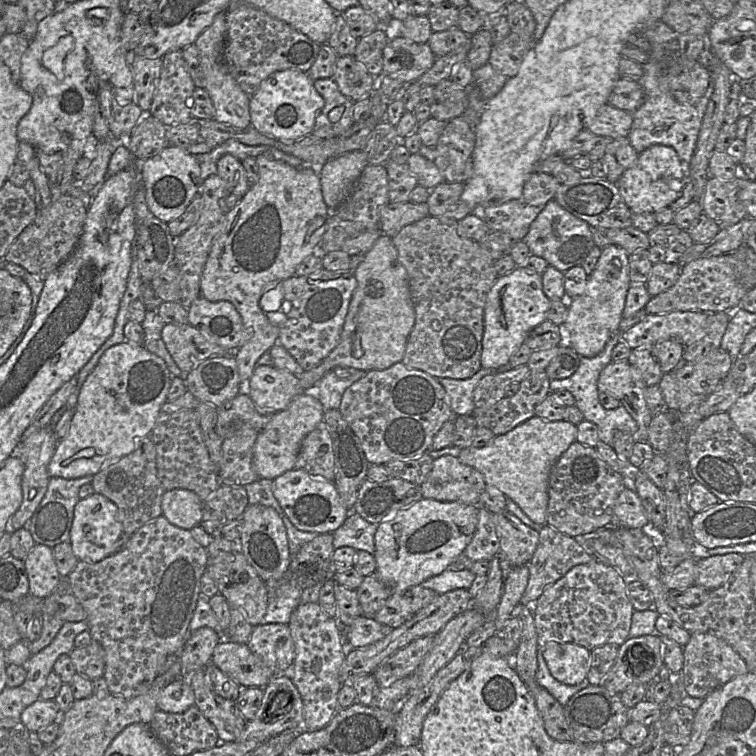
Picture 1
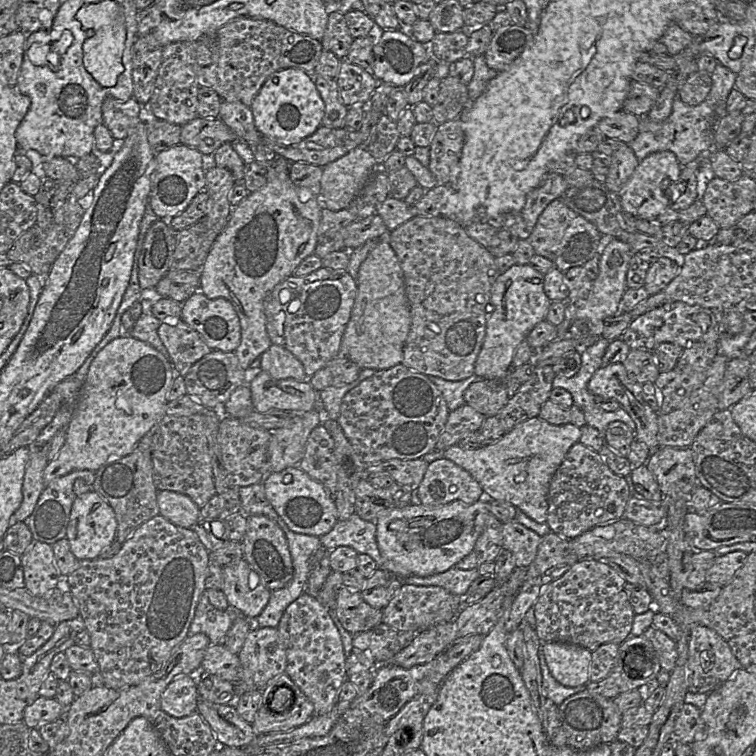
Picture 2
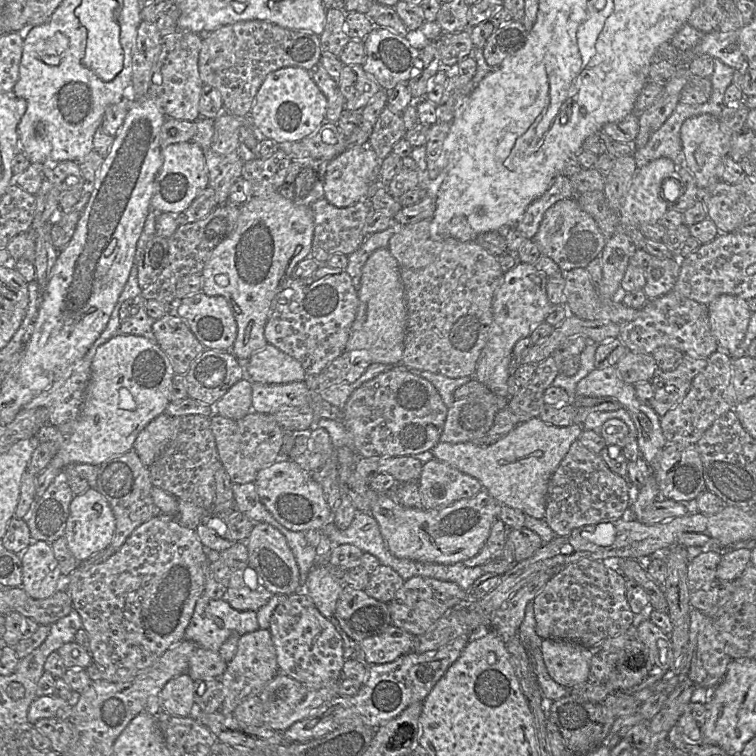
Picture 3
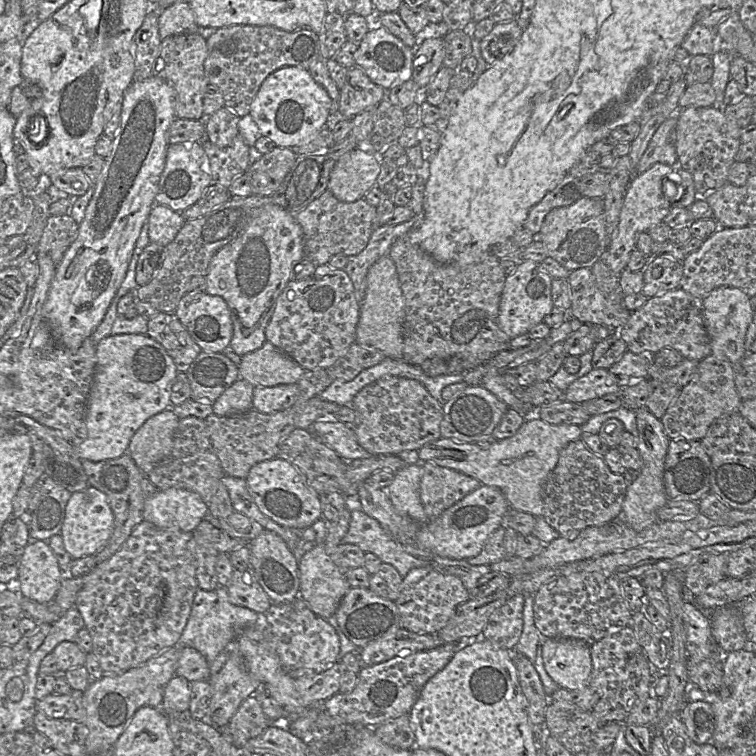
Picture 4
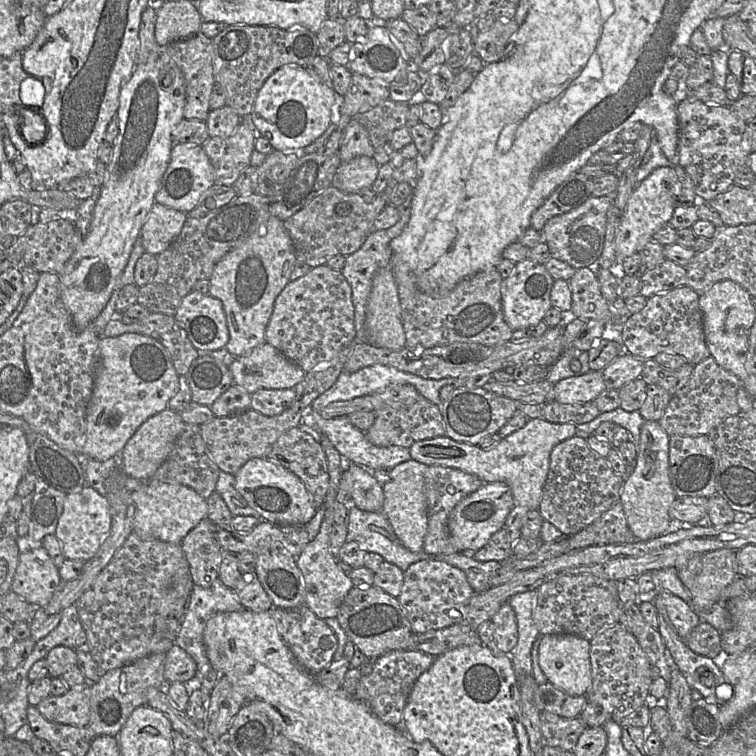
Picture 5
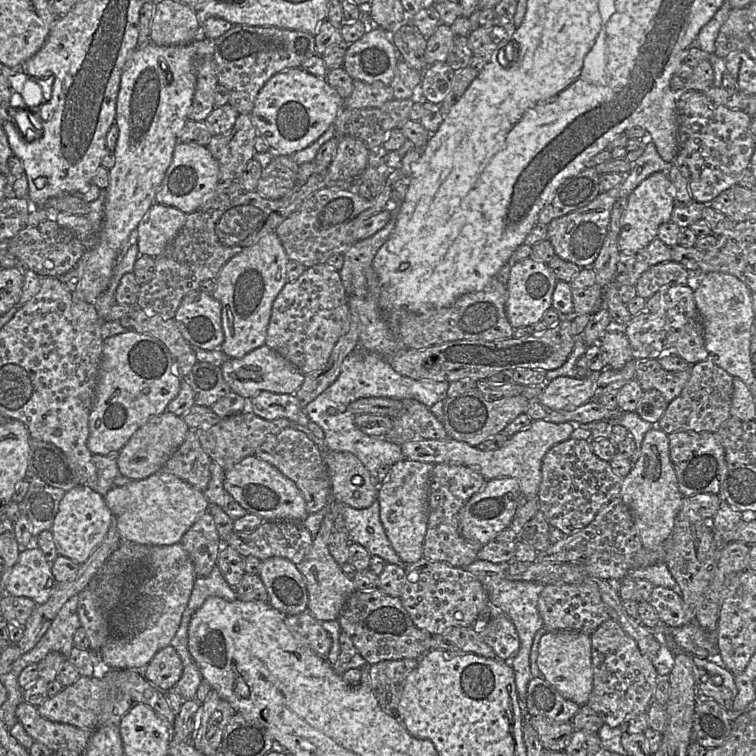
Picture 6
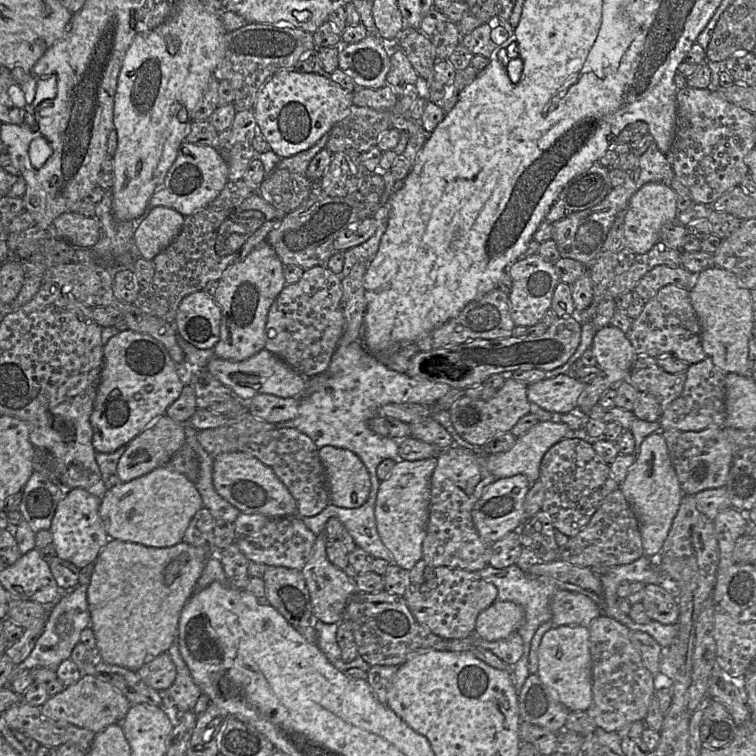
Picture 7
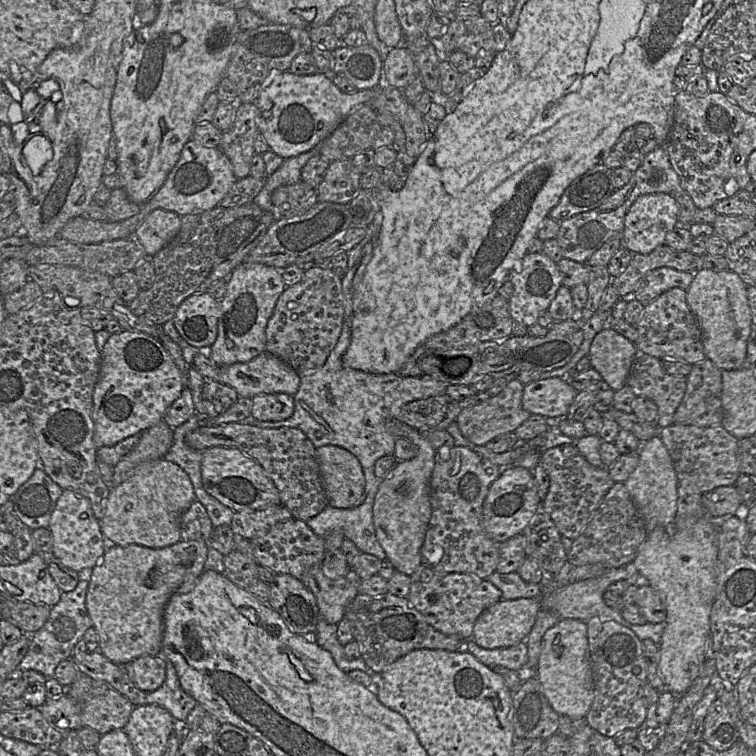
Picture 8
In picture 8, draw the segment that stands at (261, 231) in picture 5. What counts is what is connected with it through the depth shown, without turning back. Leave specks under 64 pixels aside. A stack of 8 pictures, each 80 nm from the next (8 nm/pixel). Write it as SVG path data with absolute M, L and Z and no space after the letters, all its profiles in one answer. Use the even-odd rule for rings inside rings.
M241 263L227 278L227 289L220 301L221 316L218 322L218 333L210 347L210 357L218 365L229 366L235 363L247 363L266 351L266 327L273 314L281 293L286 288L281 271L273 266L260 263Z

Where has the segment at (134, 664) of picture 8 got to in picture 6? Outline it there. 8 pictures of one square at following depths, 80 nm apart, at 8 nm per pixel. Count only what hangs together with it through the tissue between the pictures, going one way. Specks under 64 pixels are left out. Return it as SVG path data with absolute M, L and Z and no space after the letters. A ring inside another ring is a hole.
M172 645L160 650L143 670L143 677L163 691L177 685L182 674L181 658Z

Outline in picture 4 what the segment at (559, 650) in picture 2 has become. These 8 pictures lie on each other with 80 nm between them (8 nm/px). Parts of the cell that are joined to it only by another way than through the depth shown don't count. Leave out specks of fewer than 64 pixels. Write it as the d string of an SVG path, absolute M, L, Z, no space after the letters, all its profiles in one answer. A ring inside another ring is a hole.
M546 639L542 645L546 672L561 688L580 690L589 687L592 672L590 647L577 639Z

